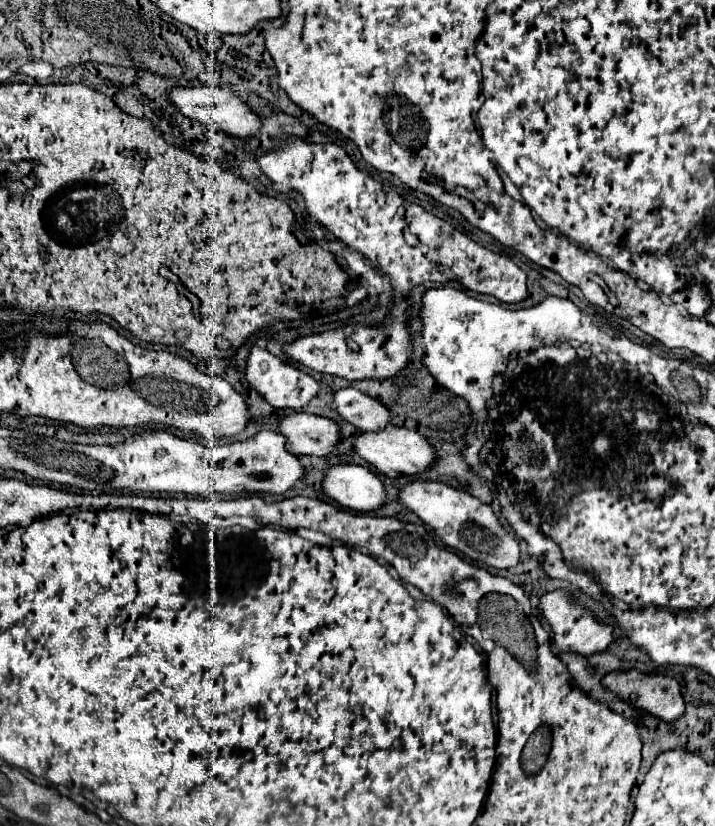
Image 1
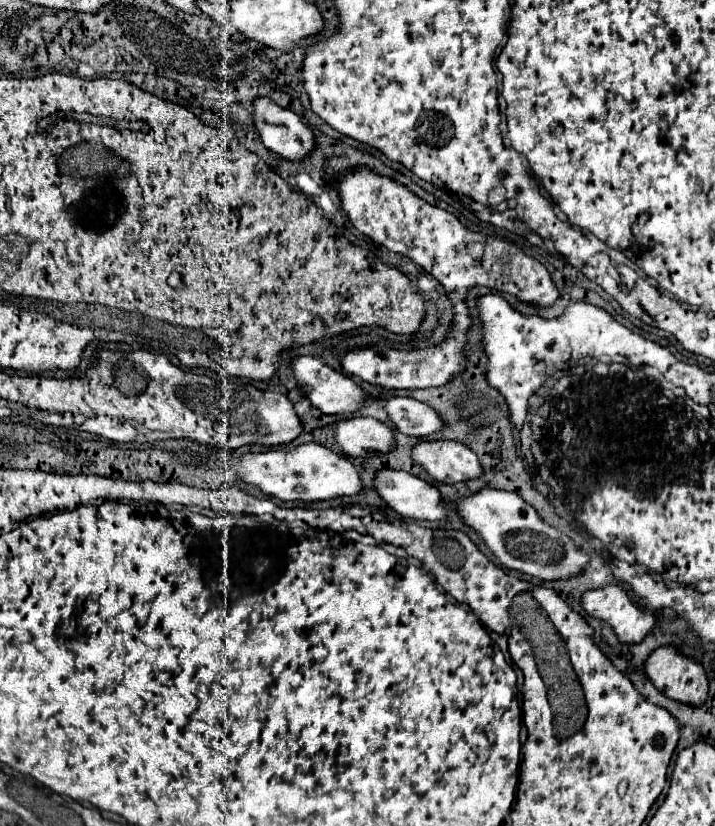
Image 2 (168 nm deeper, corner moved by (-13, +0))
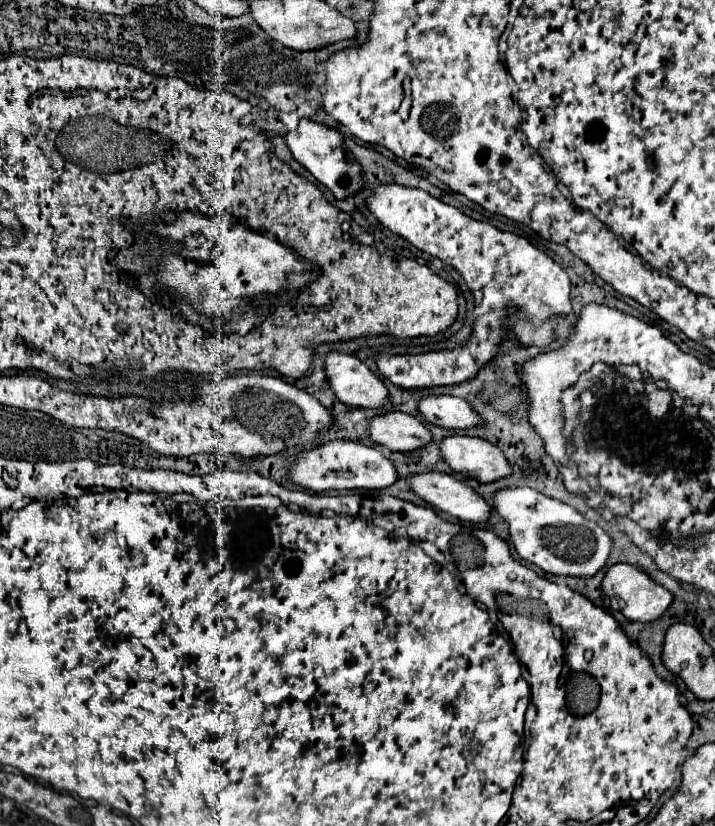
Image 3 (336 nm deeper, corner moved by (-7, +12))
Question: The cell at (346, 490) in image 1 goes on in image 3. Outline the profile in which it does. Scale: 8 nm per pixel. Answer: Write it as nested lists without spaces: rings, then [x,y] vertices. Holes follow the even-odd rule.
[[[421,473],[409,479],[411,489],[429,505],[463,521],[485,523],[493,505],[473,487],[447,473]]]

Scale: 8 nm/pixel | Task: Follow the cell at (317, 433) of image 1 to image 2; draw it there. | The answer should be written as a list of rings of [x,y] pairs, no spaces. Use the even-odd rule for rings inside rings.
[[[371,417],[341,419],[331,425],[333,443],[347,457],[373,457],[393,447],[393,429]]]

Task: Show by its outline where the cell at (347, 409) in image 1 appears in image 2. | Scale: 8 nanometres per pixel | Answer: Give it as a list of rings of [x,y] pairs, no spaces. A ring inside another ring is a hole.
[[[389,397],[385,401],[385,411],[393,427],[405,435],[427,437],[443,427],[441,417],[413,397]]]

